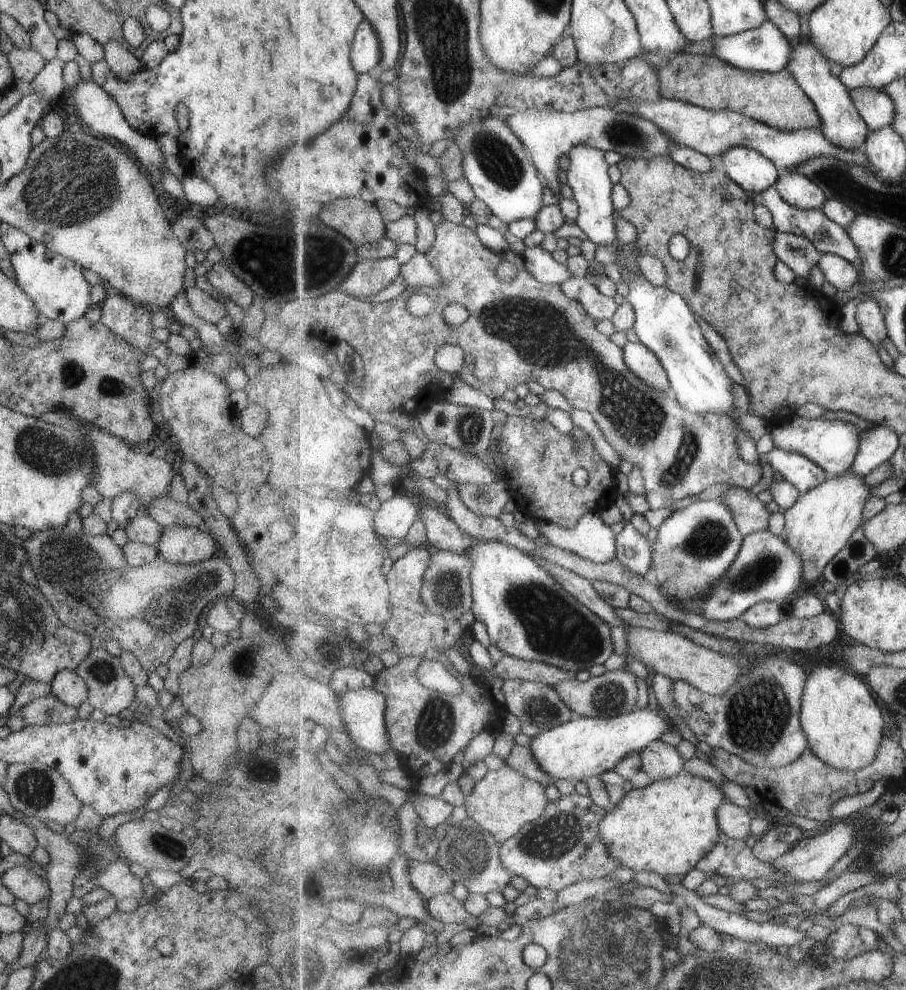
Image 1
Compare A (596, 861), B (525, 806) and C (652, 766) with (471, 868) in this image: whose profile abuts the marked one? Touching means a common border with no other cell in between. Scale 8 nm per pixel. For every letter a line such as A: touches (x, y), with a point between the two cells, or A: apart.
A: touches (503, 863)
B: touches (485, 829)
C: apart

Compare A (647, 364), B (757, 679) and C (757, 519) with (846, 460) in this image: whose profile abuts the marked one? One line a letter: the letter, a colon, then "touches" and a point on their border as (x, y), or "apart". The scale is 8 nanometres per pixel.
A: apart
B: apart
C: apart

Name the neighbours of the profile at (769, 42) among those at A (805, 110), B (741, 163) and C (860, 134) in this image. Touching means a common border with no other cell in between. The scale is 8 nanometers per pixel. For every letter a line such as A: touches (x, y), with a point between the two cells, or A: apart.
A: touches (747, 69)
B: apart
C: touches (790, 55)

